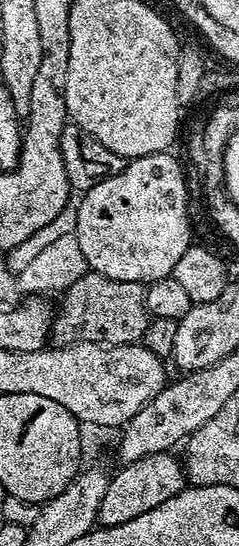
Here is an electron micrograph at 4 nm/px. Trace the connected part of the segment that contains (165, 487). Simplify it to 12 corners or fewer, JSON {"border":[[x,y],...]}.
{"border":[[171,451],[124,463],[98,522],[125,525],[185,486]]}

